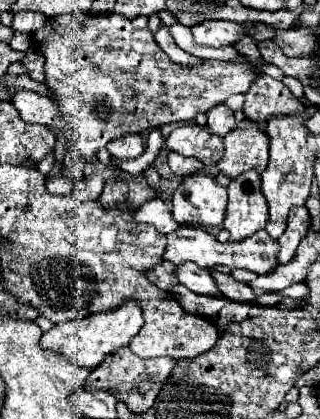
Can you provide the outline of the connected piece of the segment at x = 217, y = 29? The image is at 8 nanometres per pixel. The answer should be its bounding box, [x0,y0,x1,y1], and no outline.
[193,21,245,47]

